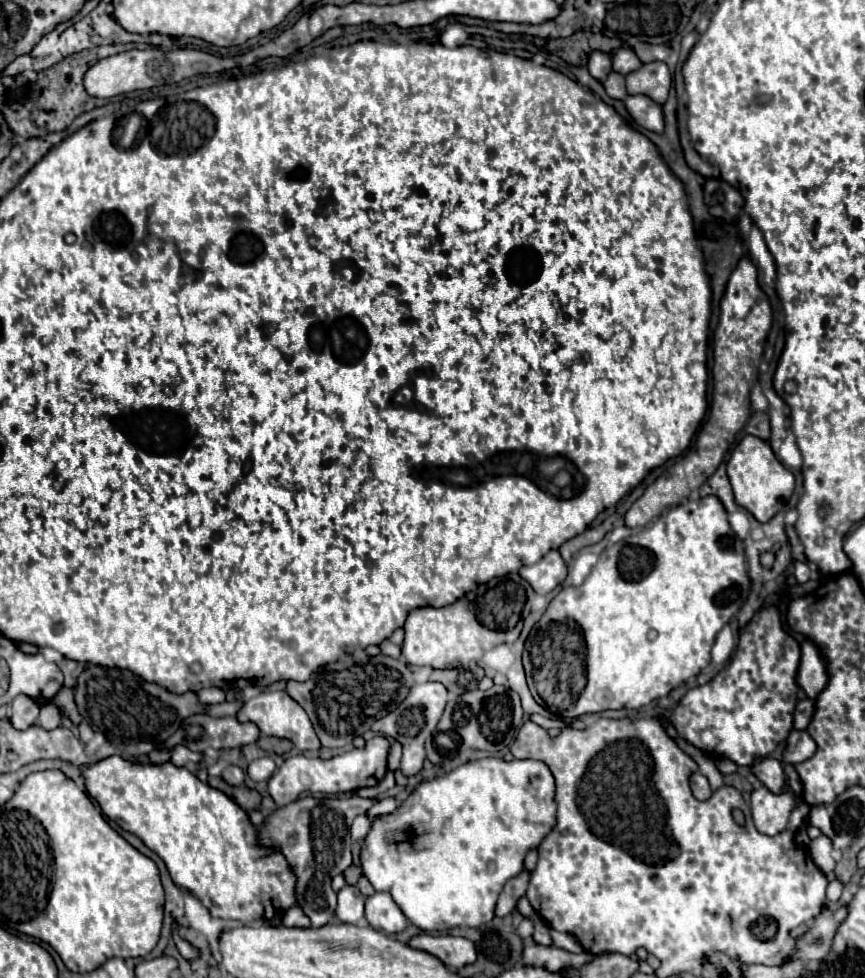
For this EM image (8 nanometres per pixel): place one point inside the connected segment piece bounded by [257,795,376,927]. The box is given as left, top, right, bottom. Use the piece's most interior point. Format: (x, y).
(313, 834)

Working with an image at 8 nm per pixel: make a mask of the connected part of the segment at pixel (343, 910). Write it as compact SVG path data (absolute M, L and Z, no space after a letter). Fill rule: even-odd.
M346 885L342 891L338 891L336 917L344 923L358 923L364 917L364 901L366 897L360 893L358 887Z

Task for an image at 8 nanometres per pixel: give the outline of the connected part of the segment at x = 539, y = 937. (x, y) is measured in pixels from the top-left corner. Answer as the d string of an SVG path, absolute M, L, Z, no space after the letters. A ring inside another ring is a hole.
M532 913L530 921L534 923L534 941L540 945L552 945L550 925L546 925L546 921L542 921L542 917L538 917L538 913Z

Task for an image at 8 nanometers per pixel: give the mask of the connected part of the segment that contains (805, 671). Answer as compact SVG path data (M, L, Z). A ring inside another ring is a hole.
M804 641L800 643L800 665L798 665L798 685L804 689L804 693L810 699L816 699L816 695L826 687L828 683L828 673L826 673L826 665L816 649L814 643Z

